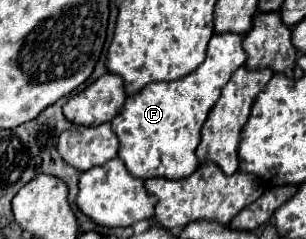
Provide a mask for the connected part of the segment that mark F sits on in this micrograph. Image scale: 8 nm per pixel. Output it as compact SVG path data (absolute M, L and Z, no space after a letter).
M215 33L199 69L173 83L149 83L137 95L127 97L123 113L111 121L111 129L119 137L119 157L131 175L141 179L183 179L199 167L195 149L201 141L201 127L225 83L247 59L241 41L243 37L237 33Z

